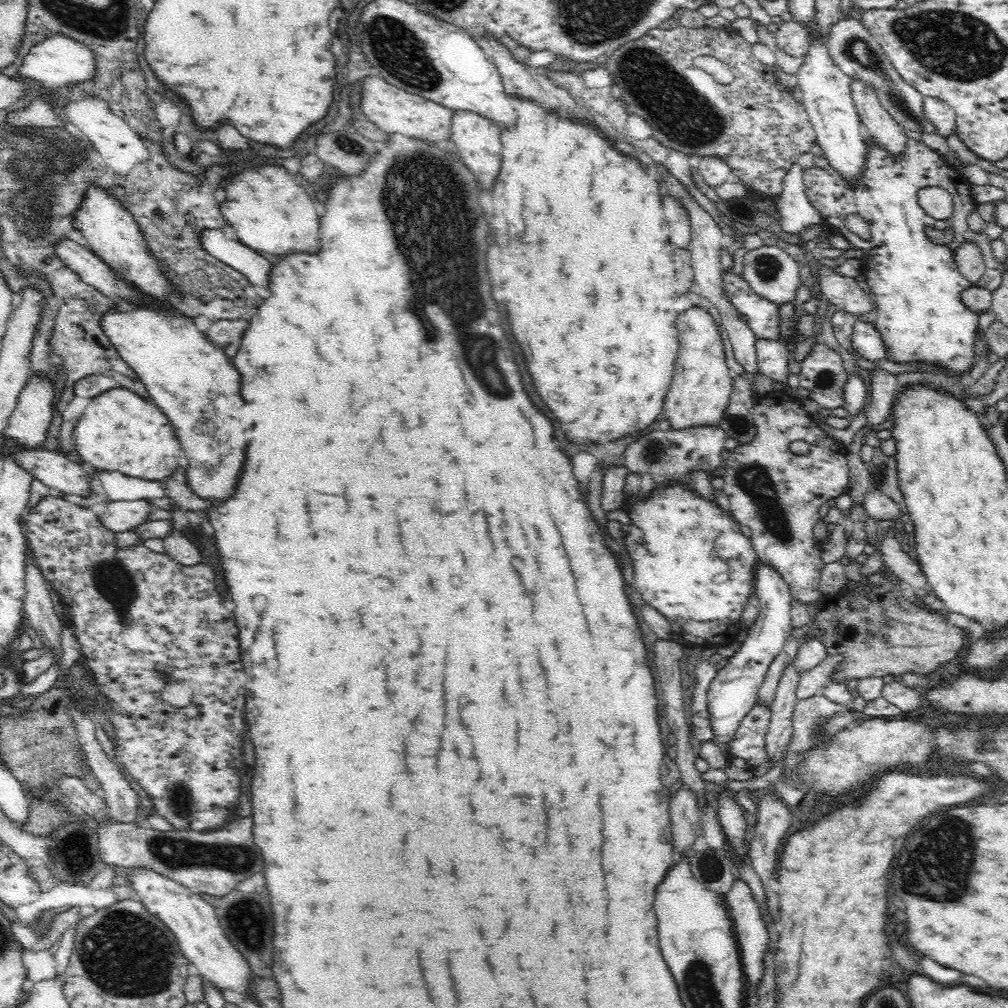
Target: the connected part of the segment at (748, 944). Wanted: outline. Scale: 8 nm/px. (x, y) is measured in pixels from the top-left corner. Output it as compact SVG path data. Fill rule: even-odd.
M739 880L732 884L732 888L722 898L725 900L731 926L740 946L742 971L748 974L752 982L756 982L760 974L758 954L761 956L763 950L767 949L769 939L767 928L764 928L761 907L758 900L754 899L752 891Z

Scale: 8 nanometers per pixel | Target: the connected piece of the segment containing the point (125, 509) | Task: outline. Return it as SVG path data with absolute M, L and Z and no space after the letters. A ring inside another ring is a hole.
M145 498L111 500L103 506L99 519L115 533L128 532L135 530L148 517L151 509L152 505Z

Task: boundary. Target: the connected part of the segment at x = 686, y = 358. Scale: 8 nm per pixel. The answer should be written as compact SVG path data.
M695 306L676 316L674 328L678 334L678 352L672 368L672 380L662 402L660 415L666 420L663 427L682 430L716 425L728 406L732 388L732 378L716 321L708 311Z

